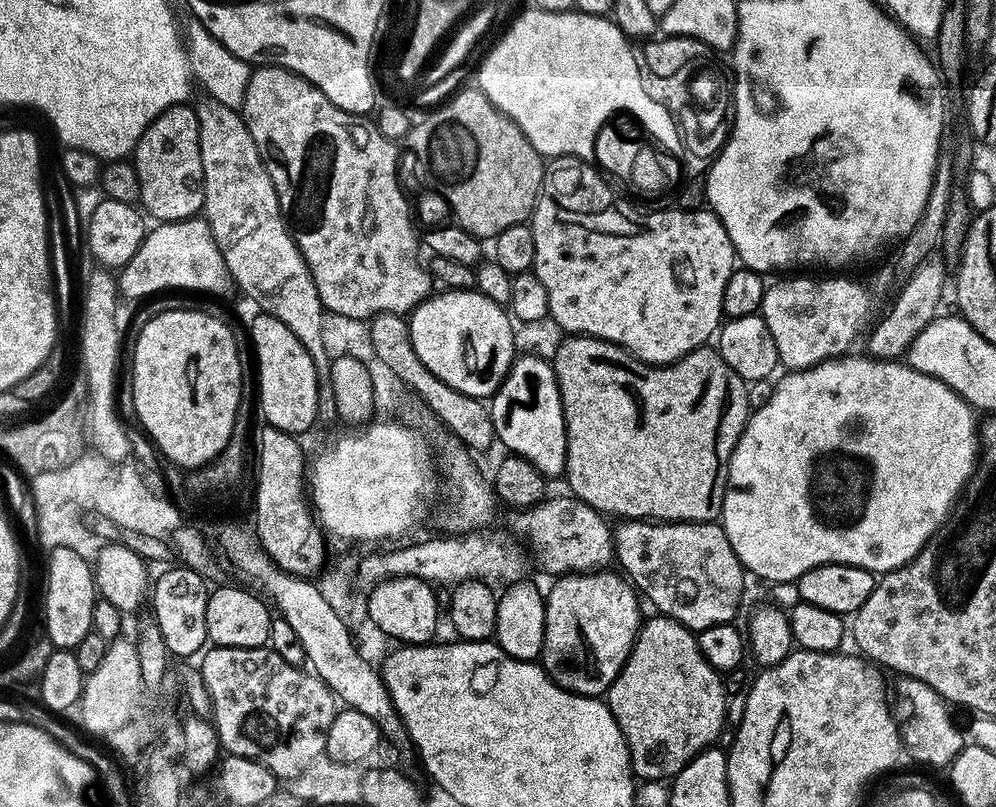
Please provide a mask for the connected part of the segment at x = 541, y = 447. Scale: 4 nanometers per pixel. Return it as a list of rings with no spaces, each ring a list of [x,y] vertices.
[[[520,354],[512,362],[512,369],[506,374],[502,386],[490,398],[490,411],[496,440],[508,447],[507,451],[514,456],[526,458],[545,478],[564,476],[566,466],[566,426],[564,425],[564,411],[560,387],[551,363],[537,354]]]

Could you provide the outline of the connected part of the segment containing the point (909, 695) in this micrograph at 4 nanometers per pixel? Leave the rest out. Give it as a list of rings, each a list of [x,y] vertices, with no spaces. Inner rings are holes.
[[[903,676],[897,679],[896,701],[897,711],[906,712],[906,716],[901,719],[901,745],[906,756],[910,756],[914,761],[928,766],[949,767],[953,759],[964,748],[966,743],[963,731],[954,726],[950,714],[949,705],[944,697],[938,695],[930,686],[926,686],[920,679],[912,676]]]

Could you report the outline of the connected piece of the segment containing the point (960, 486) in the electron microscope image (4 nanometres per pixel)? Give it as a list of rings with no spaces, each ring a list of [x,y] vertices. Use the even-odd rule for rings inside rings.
[[[845,354],[835,360],[824,360],[821,364],[816,364],[812,368],[792,370],[784,374],[788,376],[782,377],[780,381],[776,380],[769,401],[760,408],[755,409],[755,411],[749,415],[748,424],[744,427],[744,432],[738,438],[738,442],[734,446],[734,454],[728,463],[728,489],[724,491],[722,525],[726,536],[730,540],[730,545],[734,548],[734,553],[751,575],[753,572],[754,575],[761,576],[764,580],[777,580],[778,583],[784,584],[787,580],[789,580],[789,582],[799,580],[802,574],[806,574],[806,570],[814,570],[814,566],[822,566],[823,564],[849,564],[850,566],[865,568],[865,570],[873,574],[893,572],[895,568],[900,568],[903,564],[909,564],[909,562],[923,550],[924,543],[930,539],[930,537],[942,527],[944,521],[952,515],[958,503],[958,497],[963,493],[965,484],[971,480],[973,472],[976,471],[976,465],[978,463],[978,420],[976,424],[977,413],[974,411],[972,405],[967,404],[957,392],[950,390],[950,386],[938,382],[938,378],[930,378],[926,374],[914,370],[907,362],[873,359],[864,354],[862,354],[862,356],[852,355],[853,354]]]

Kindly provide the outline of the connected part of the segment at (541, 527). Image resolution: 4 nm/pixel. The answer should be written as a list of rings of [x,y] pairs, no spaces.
[[[571,494],[545,498],[533,508],[520,510],[516,515],[516,532],[528,528],[532,520],[532,539],[528,542],[531,550],[540,555],[540,564],[555,574],[592,574],[595,568],[604,568],[613,563],[613,529],[609,521],[598,510]]]

